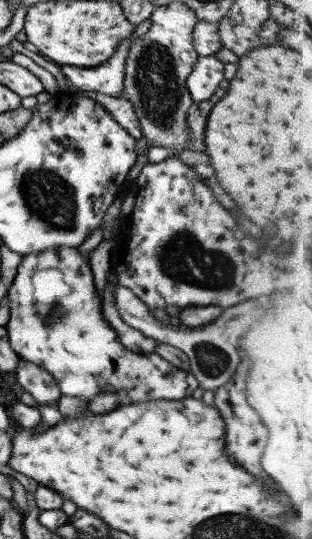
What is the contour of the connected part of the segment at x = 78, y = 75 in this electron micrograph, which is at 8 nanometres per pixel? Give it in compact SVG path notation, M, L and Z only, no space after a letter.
M149 18L141 21L132 31L128 39L122 39L112 53L110 59L98 67L72 67L72 65L58 65L60 71L70 83L83 91L96 91L104 95L120 98L123 89L123 77L125 68L126 54L130 47L130 38L135 40L140 38L150 27Z

